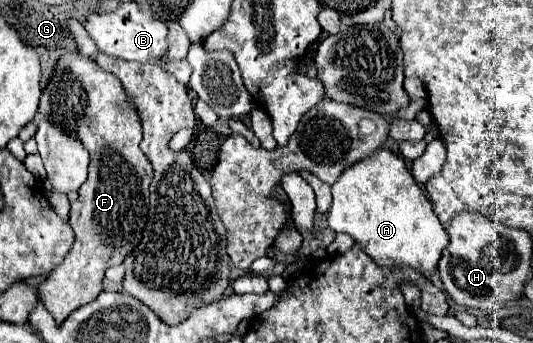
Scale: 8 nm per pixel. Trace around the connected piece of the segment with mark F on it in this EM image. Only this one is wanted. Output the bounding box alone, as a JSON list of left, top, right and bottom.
[37,52,153,322]

